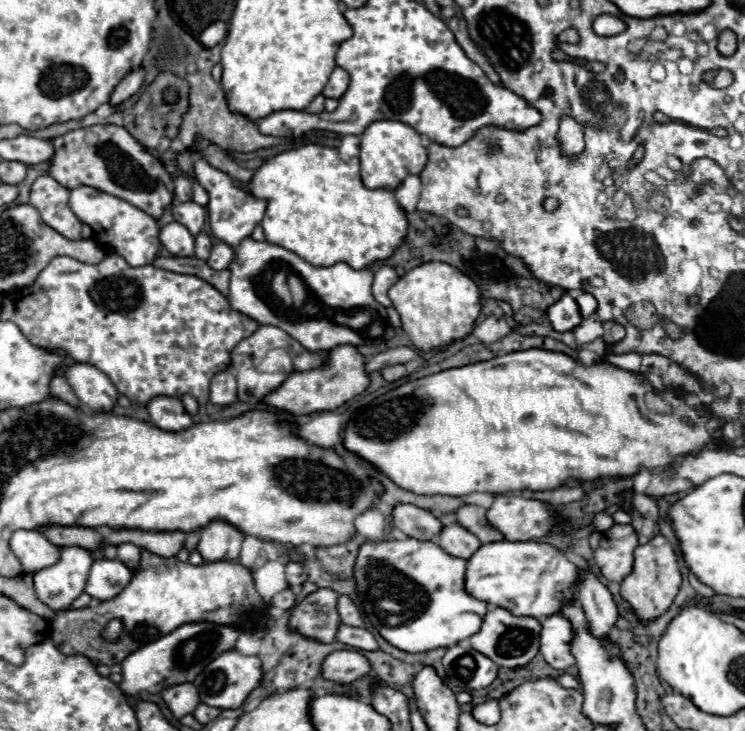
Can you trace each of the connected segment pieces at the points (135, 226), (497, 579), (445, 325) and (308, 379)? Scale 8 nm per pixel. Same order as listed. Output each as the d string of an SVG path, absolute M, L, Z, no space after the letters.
M76 187L70 191L70 209L76 213L76 217L82 223L92 227L94 239L102 247L106 247L106 251L114 251L122 255L132 267L150 265L158 257L160 227L156 225L156 219L152 219L148 213L140 211L138 207L92 187Z
M496 541L482 545L468 561L466 591L490 605L504 607L514 615L550 617L562 611L566 601L576 599L574 589L582 571L556 547L538 541Z
M442 261L422 263L406 271L404 277L390 287L388 297L400 315L402 329L420 351L446 347L448 343L466 337L480 315L480 291L476 291L476 283Z
M340 345L330 351L328 363L322 369L312 371L294 371L272 395L266 395L264 403L286 411L290 415L306 415L316 411L334 411L346 401L352 401L356 395L364 393L370 385L370 377L364 369L364 355L354 345Z

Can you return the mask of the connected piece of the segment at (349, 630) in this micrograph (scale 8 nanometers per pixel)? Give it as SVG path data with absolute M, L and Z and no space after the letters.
M340 625L340 635L338 641L344 645L350 645L354 649L362 649L362 651L378 651L378 641L376 637L364 629L364 627L350 627L350 625Z

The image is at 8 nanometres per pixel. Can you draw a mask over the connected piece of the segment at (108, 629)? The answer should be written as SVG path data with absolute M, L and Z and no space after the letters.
M112 619L112 621L104 627L102 635L104 635L106 641L116 641L116 639L120 639L120 635L122 635L122 621L120 621L120 619Z

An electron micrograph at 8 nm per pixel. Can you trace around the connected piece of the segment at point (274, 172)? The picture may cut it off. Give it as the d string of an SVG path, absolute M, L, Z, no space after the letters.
M302 145L298 149L282 151L262 167L258 167L250 179L250 193L256 199L264 199L266 213L262 219L266 241L282 245L284 249L296 253L314 267L330 267L336 263L346 263L352 269L364 269L374 261L386 259L404 241L408 231L408 221L404 209L398 205L396 197L388 189L368 189L360 179L360 161L352 157L344 161L334 147L322 145Z

